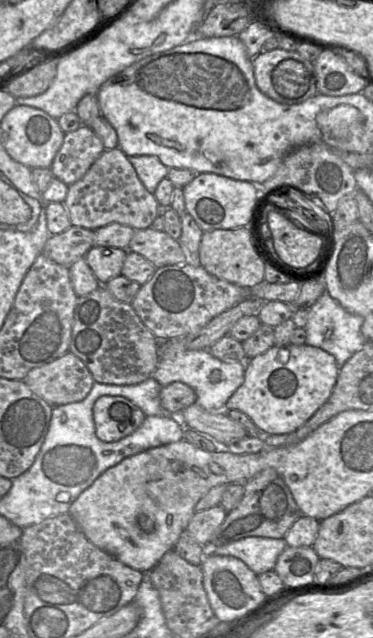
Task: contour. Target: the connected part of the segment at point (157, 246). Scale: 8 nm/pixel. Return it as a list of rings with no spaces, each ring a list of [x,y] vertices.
[[[151,227],[135,230],[127,250],[142,255],[156,269],[184,264],[188,261],[179,240],[171,238],[164,231],[156,231]]]

